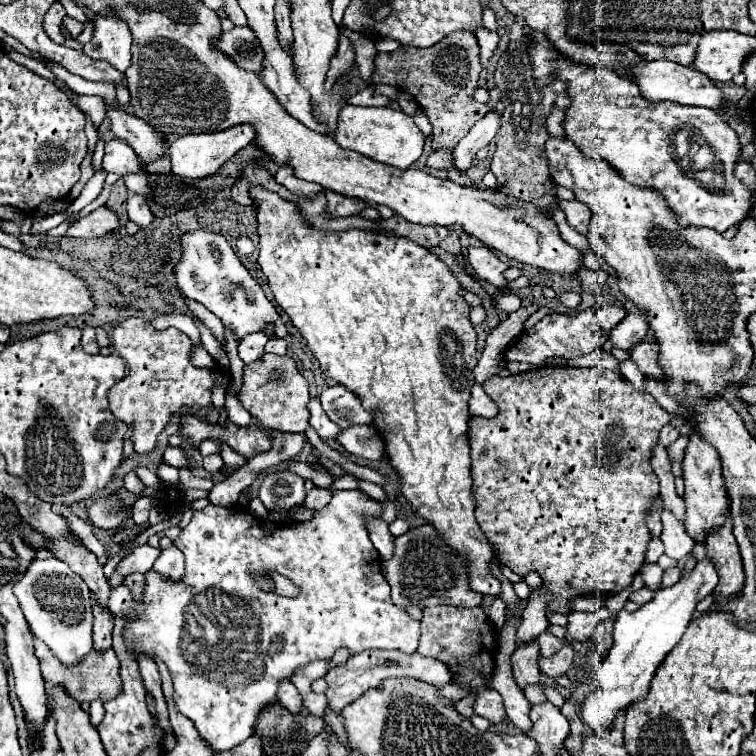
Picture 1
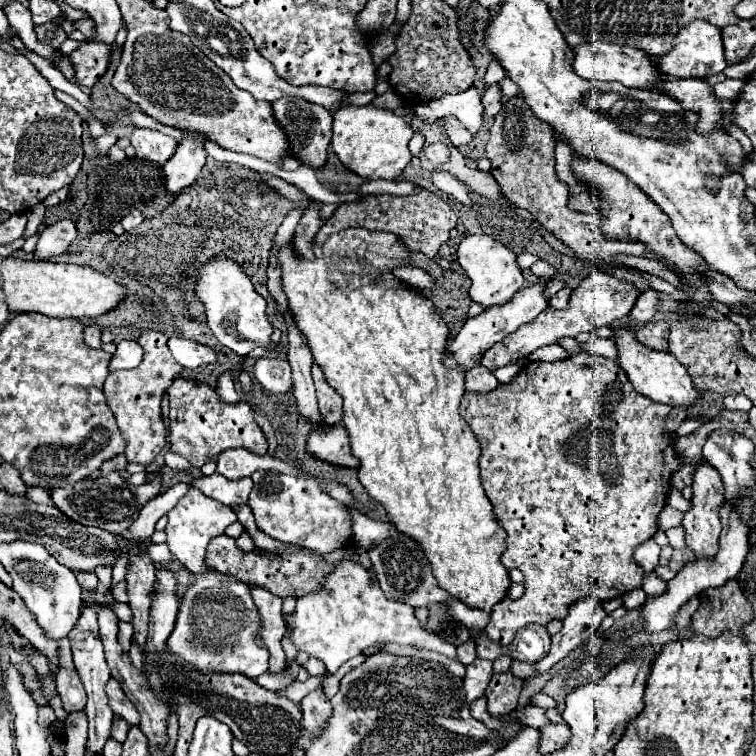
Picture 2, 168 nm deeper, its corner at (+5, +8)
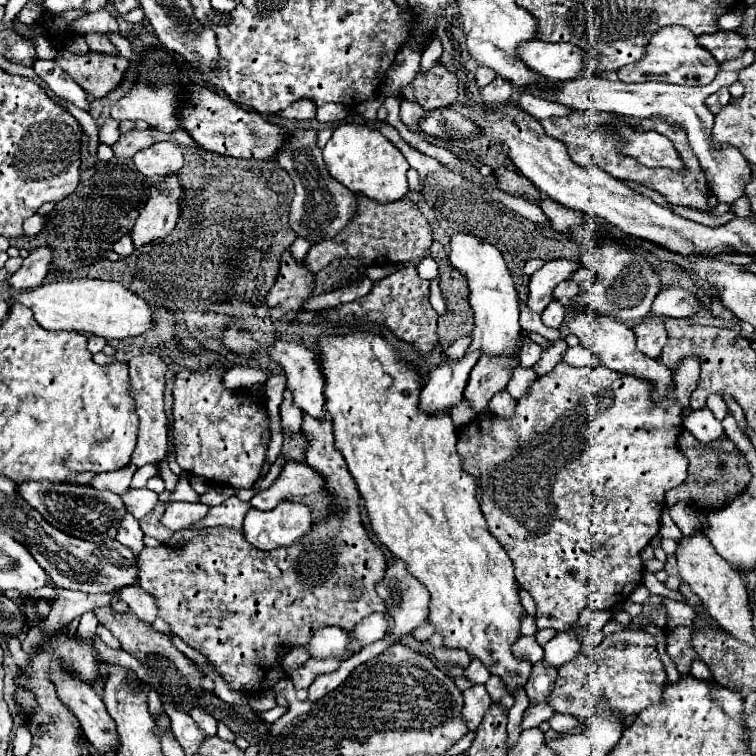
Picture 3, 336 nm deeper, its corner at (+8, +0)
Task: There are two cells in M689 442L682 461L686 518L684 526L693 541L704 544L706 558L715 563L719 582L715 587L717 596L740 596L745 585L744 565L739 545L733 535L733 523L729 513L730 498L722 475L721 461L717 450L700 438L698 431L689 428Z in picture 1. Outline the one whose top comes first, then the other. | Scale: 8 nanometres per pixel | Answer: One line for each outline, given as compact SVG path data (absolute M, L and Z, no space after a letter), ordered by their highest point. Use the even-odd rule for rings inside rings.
M689 428L687 435L689 442L682 461L682 479L685 481L682 500L686 504L684 526L693 541L704 544L710 532L714 532L724 525L726 514L729 512L730 498L725 487L721 461L717 450L708 445L708 442L702 440L698 431Z
M728 512L724 525L710 532L704 543L706 558L715 563L719 582L715 587L717 596L740 596L745 585L744 565L739 545L733 535L733 523Z

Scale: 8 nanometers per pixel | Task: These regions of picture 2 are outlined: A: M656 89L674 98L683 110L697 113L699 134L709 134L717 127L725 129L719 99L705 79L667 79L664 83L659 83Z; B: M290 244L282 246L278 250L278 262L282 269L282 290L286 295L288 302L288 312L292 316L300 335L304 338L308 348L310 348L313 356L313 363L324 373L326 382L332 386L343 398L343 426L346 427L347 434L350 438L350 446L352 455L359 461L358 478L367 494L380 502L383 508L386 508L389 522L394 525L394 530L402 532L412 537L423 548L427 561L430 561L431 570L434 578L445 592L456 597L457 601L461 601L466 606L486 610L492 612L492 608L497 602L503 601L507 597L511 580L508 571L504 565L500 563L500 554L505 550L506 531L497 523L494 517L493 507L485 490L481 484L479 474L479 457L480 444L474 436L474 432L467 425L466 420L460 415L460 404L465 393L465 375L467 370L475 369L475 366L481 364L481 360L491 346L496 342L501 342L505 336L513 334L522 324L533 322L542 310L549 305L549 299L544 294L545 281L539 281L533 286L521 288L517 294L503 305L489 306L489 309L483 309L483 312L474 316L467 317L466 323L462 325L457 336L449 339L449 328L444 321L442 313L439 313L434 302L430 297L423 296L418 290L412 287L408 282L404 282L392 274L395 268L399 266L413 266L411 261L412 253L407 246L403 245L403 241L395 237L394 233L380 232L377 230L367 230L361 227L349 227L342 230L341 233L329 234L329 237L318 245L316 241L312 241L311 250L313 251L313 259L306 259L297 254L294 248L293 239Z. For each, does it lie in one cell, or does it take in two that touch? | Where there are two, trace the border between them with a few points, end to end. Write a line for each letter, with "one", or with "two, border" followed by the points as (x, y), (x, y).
A: one
B: two, border (450, 340), (444, 362), (448, 366), (460, 366), (465, 371)

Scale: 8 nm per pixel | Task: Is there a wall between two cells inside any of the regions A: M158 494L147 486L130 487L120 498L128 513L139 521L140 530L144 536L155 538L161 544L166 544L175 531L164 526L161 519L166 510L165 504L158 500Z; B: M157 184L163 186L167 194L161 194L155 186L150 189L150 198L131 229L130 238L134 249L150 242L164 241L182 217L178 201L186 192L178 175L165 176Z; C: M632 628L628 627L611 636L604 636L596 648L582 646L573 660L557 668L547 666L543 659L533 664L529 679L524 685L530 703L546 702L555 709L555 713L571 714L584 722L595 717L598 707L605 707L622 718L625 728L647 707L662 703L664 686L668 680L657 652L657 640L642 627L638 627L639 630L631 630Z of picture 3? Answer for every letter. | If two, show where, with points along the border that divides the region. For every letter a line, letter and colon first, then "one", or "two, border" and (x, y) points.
A: two, border (160, 501), (151, 511), (137, 520)
B: one
C: two, border (556, 668), (556, 677), (545, 698), (546, 701)

